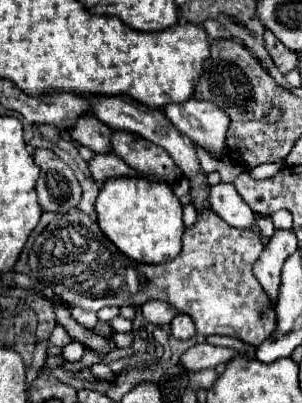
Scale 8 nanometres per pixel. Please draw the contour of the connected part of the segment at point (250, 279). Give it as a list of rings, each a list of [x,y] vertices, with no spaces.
[[[76,208],[68,214],[56,216],[50,226],[34,240],[34,248],[30,252],[30,268],[34,278],[48,284],[54,294],[70,306],[98,312],[104,306],[142,306],[148,300],[166,300],[176,306],[178,312],[192,316],[198,334],[224,334],[234,336],[246,344],[260,346],[260,342],[266,340],[266,336],[270,336],[270,332],[274,332],[276,328],[274,306],[252,272],[254,260],[258,260],[262,248],[264,244],[260,236],[256,236],[252,230],[230,228],[212,210],[204,210],[202,214],[198,214],[196,226],[184,230],[182,252],[174,262],[136,264],[100,232],[98,224],[92,222],[90,216],[82,214]]]

